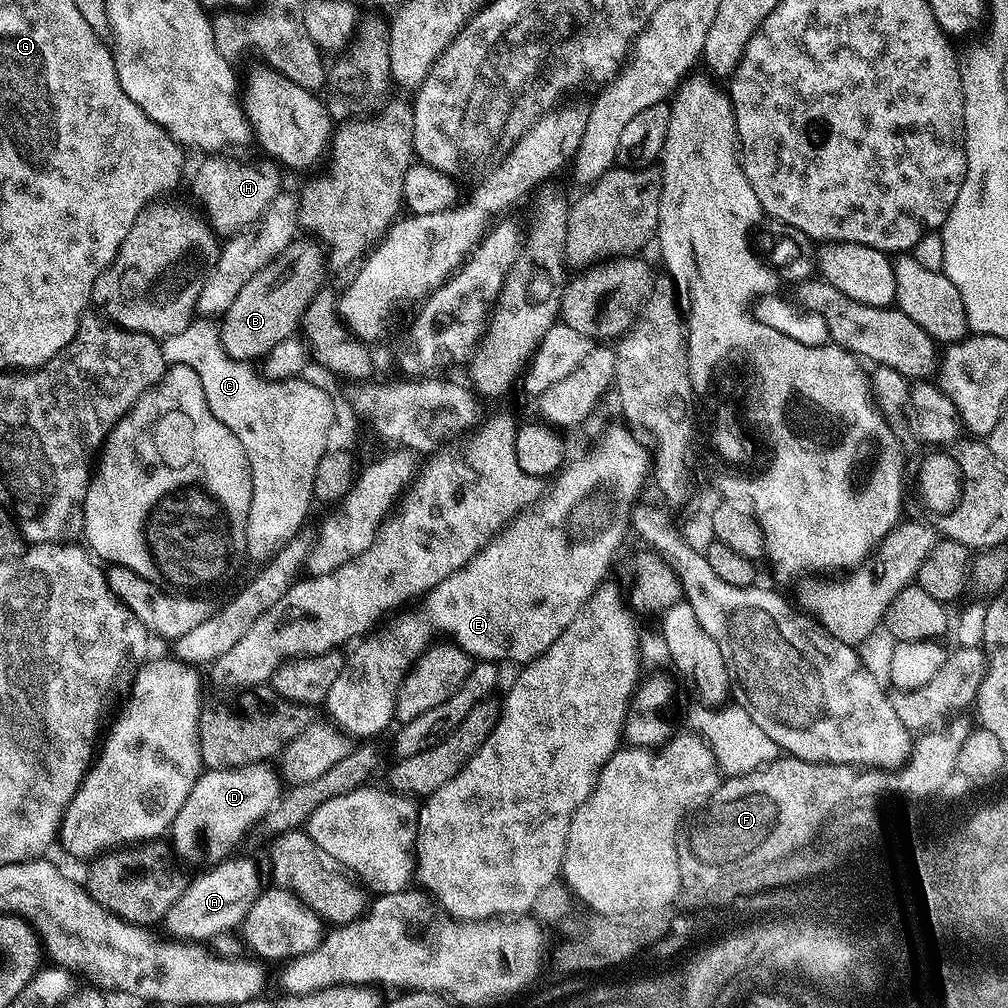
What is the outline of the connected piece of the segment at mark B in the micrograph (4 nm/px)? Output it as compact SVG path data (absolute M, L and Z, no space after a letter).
M294 239L280 256L274 257L264 269L258 270L250 278L250 282L242 287L234 302L222 313L218 324L220 341L235 360L259 361L283 339L292 338L301 327L310 302L326 284L325 245L315 239L308 239Z

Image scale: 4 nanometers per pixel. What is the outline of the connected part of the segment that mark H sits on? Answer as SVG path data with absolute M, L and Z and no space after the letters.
M232 154L205 155L192 176L192 190L204 206L202 210L208 223L224 238L235 235L242 226L258 218L282 191L281 169L271 159L235 160L228 155Z

